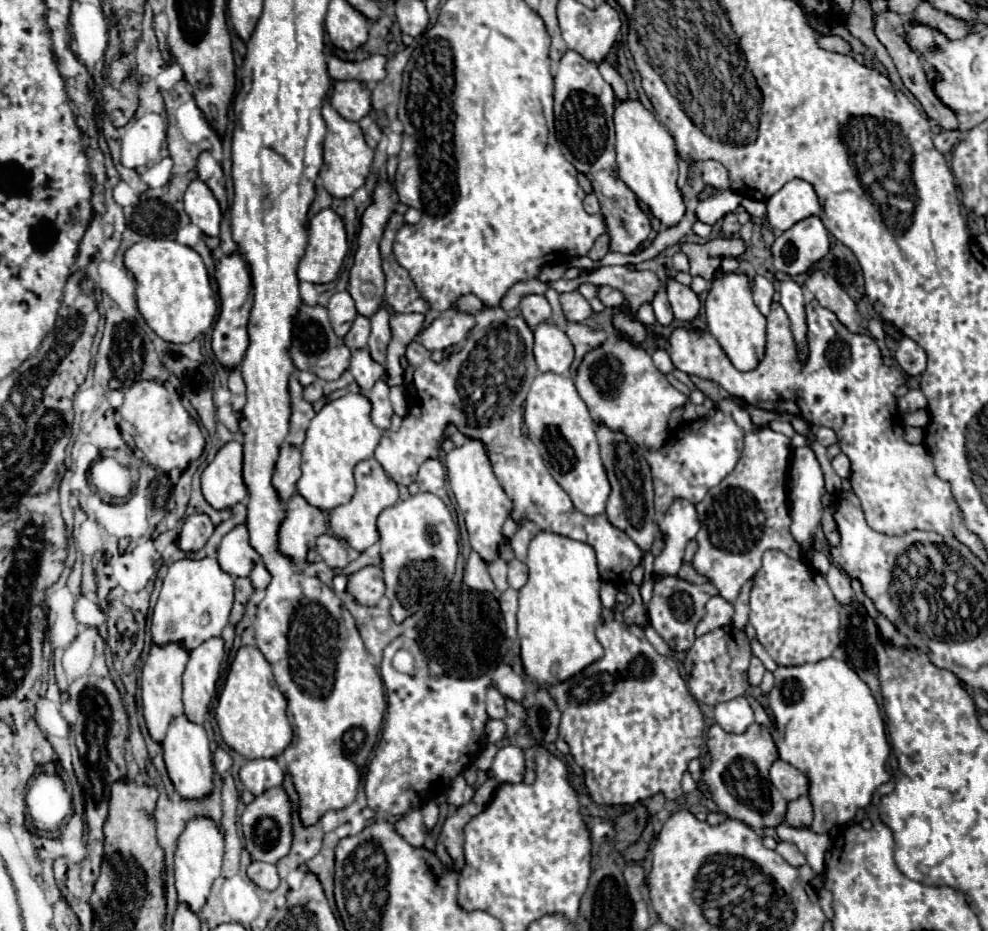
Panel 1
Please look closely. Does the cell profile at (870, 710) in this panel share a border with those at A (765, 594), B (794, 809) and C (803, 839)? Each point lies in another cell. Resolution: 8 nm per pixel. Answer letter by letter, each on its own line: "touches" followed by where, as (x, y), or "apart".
A: touches (805, 662)
B: touches (813, 810)
C: touches (817, 832)

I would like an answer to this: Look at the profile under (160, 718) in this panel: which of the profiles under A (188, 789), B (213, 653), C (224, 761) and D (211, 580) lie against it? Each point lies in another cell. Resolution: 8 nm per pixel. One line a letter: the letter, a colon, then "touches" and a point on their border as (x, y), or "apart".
A: touches (168, 726)
B: touches (181, 681)
C: apart
D: touches (173, 641)

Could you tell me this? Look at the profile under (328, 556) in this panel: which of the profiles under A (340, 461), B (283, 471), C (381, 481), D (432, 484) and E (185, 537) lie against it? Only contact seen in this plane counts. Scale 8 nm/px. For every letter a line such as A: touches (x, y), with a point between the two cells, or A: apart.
A: apart
B: apart
C: touches (339, 538)
D: apart
E: apart

